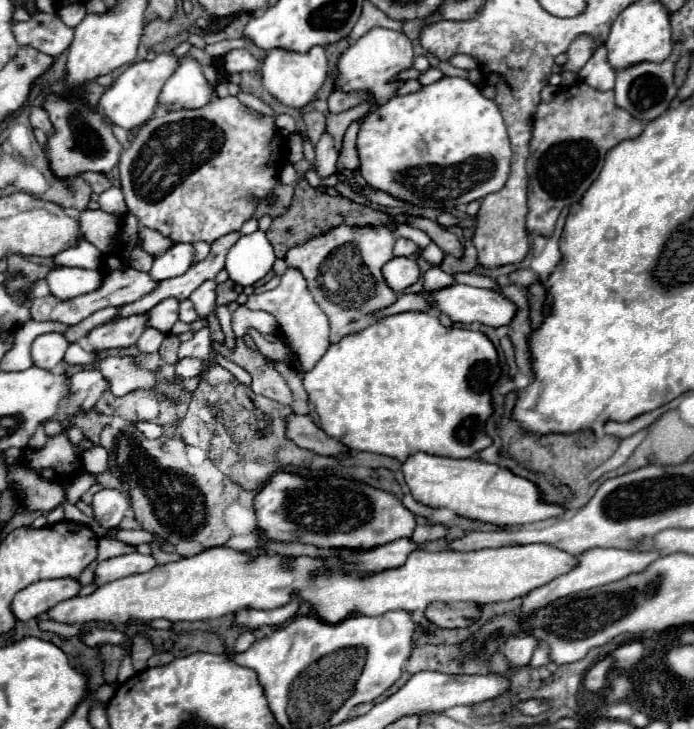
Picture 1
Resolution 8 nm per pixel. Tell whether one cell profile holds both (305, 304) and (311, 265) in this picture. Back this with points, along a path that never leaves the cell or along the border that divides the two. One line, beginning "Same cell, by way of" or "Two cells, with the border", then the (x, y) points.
Two cells, with the border (289, 267), (299, 268), (302, 271), (304, 278), (307, 280), (311, 295), (314, 296), (320, 308), (326, 313), (330, 323), (329, 339), (331, 343)

